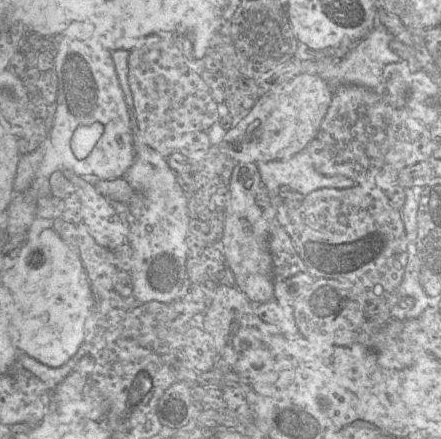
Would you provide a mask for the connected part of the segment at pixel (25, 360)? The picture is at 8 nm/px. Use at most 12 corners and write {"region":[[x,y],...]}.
{"region":[[81,345],[63,366],[52,368],[24,353],[16,363],[36,375],[53,392],[85,355]]}

